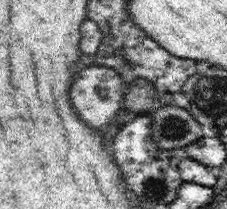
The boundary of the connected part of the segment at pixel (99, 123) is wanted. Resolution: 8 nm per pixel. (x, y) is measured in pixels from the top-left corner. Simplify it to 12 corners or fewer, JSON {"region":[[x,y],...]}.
{"region":[[112,67],[76,72],[70,98],[101,133],[123,102],[126,82]]}

